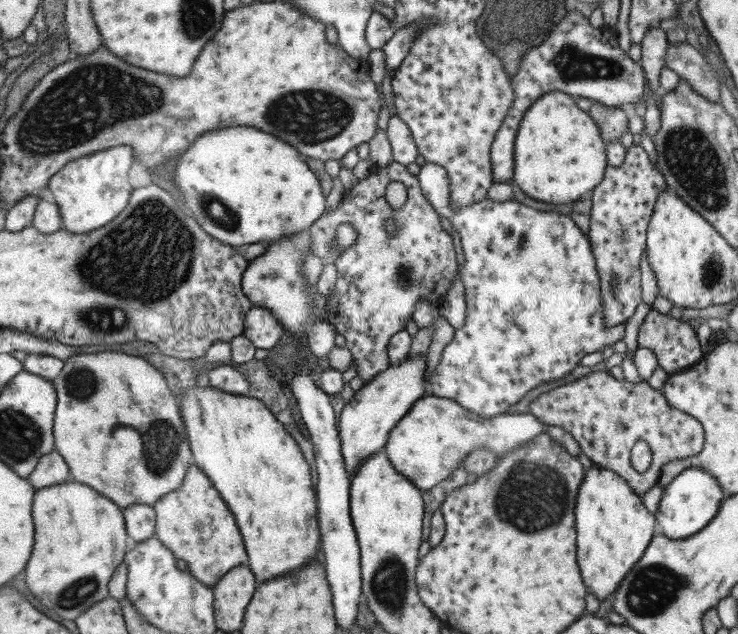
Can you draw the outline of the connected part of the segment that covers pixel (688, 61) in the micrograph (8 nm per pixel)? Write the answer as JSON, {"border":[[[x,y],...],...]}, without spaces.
{"border":[[[687,42],[667,44],[665,67],[673,69],[679,78],[685,80],[698,96],[709,103],[720,103],[717,74],[710,72],[707,57]]]}

